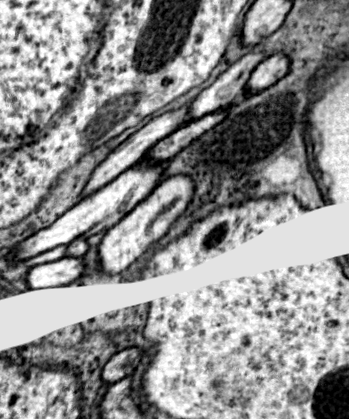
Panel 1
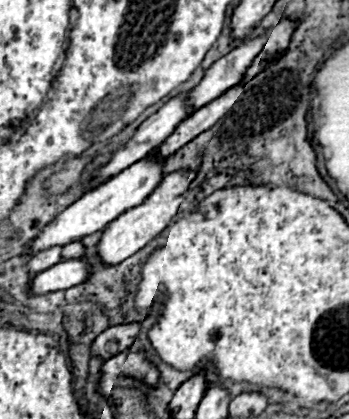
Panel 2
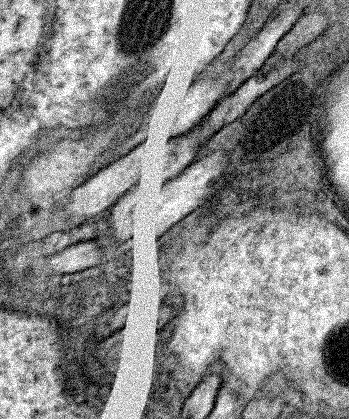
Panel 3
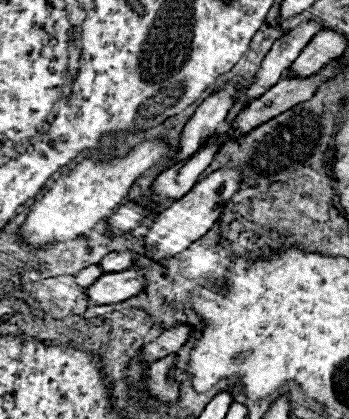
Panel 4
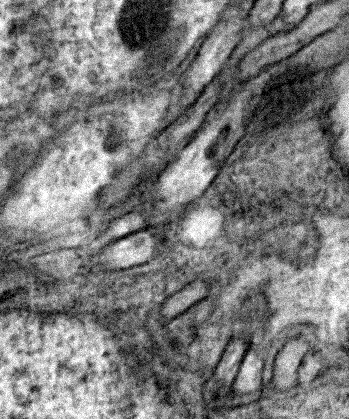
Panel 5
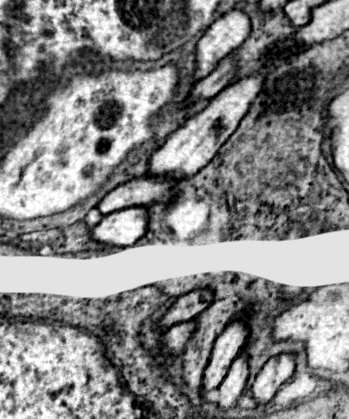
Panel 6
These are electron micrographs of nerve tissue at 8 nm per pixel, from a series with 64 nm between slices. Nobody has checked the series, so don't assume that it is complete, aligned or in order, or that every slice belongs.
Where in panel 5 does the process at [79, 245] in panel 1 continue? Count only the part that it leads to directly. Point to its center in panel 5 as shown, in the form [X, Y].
[123, 227]

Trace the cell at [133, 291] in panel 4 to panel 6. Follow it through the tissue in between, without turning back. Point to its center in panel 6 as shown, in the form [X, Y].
[125, 228]

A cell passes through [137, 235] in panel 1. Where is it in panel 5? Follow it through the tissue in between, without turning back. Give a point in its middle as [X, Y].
[190, 174]

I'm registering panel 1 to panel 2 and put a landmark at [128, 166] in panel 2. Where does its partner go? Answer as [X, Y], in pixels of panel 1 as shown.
[140, 155]

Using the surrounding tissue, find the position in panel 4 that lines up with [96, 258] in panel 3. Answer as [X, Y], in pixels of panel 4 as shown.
[122, 291]

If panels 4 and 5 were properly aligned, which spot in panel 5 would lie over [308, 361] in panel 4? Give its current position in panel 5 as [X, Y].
[313, 315]

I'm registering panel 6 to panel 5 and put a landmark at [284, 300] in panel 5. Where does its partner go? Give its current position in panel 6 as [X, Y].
[266, 329]

